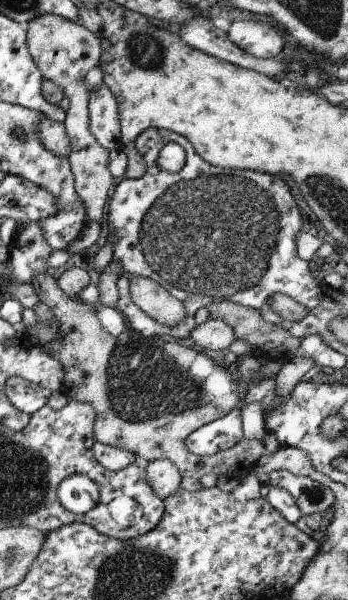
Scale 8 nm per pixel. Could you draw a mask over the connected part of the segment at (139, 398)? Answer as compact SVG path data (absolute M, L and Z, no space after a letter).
M48 271L38 274L32 279L31 284L39 299L50 307L59 321L57 336L48 345L40 345L42 351L57 357L66 368L66 385L72 385L68 389L67 397L70 400L91 403L96 408L94 439L98 439L104 445L126 449L149 461L170 459L180 470L182 478L192 477L199 480L208 473L214 473L218 478L229 476L243 479L254 472L254 466L265 453L263 441L242 438L230 449L211 456L197 456L186 447L186 439L190 433L194 433L207 423L223 418L242 404L240 393L243 393L244 387L233 369L217 365L206 354L184 347L182 343L178 343L178 340L142 337L140 333L134 333L129 327L120 335L114 336L101 326L94 303L70 299L58 287L56 279Z

